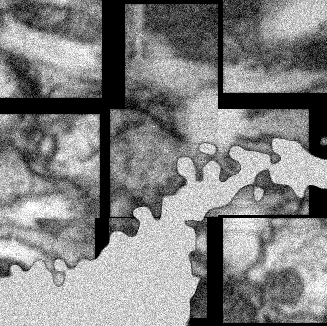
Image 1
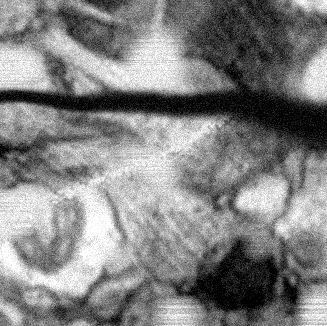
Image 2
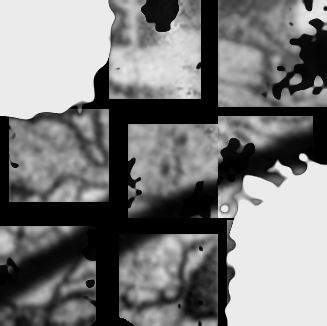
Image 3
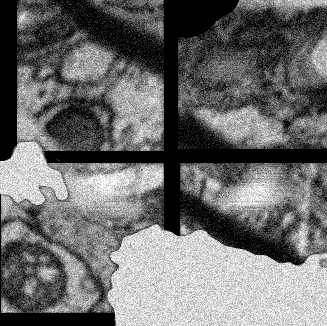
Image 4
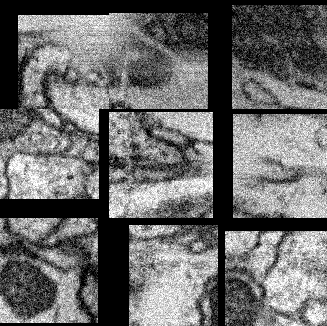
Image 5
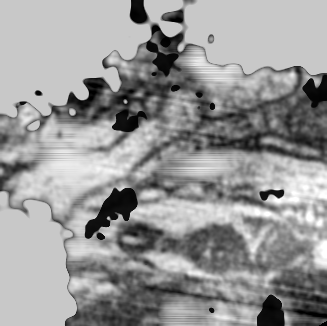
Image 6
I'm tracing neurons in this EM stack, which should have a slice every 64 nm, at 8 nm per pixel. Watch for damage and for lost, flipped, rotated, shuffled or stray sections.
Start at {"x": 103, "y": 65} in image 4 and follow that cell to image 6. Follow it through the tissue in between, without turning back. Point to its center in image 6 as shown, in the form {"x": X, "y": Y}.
{"x": 102, "y": 131}

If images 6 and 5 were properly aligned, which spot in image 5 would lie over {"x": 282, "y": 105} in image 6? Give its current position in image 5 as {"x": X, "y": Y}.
{"x": 33, "y": 145}

